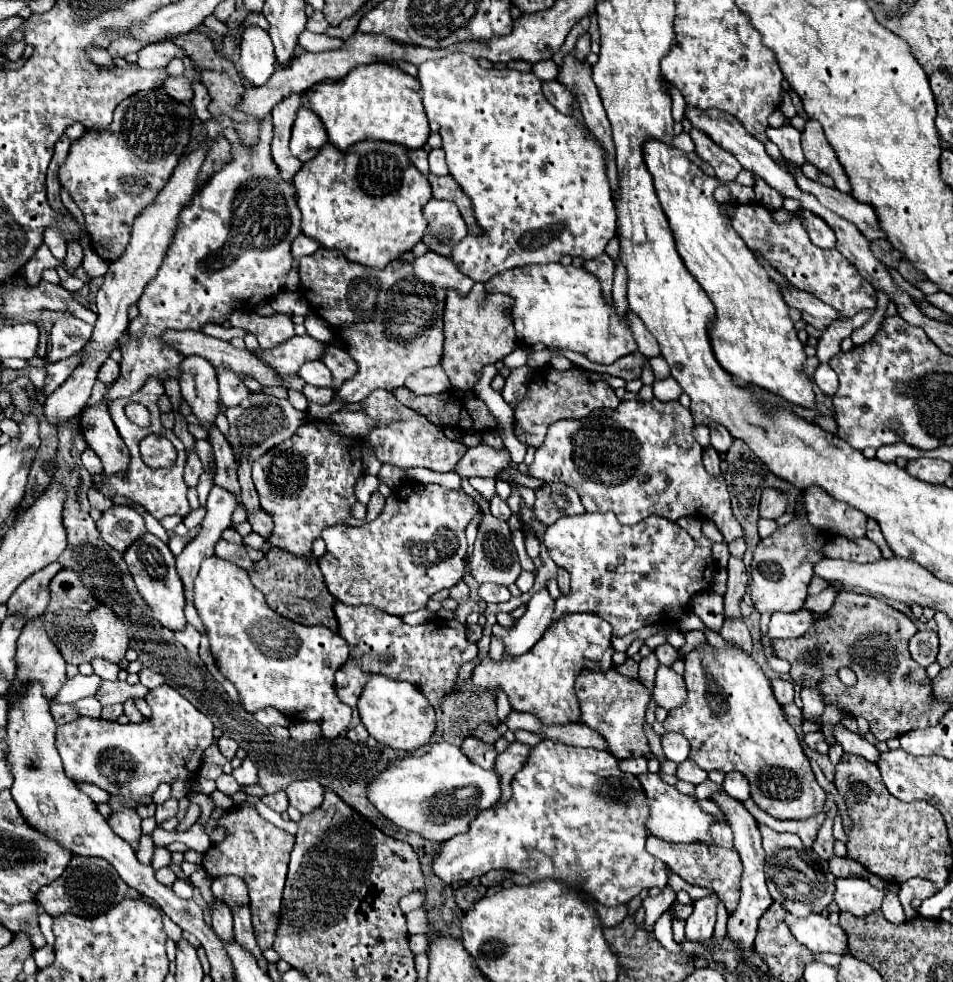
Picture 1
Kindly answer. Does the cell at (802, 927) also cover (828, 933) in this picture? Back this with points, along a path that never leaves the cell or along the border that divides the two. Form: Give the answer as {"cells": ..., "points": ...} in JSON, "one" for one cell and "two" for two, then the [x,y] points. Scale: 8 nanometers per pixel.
{"cells":"one","points":[[815,936]]}

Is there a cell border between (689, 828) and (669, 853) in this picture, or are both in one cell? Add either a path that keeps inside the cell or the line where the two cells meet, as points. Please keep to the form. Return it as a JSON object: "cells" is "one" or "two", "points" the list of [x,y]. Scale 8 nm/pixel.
{"cells":"two","points":[[651,835],[667,842],[701,843],[714,846],[714,840],[710,831],[720,821]]}

